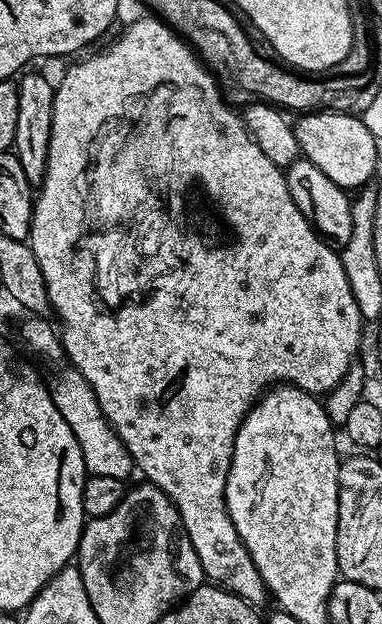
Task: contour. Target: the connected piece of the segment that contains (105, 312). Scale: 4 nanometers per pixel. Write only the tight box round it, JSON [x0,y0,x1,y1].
[30,16,366,608]

